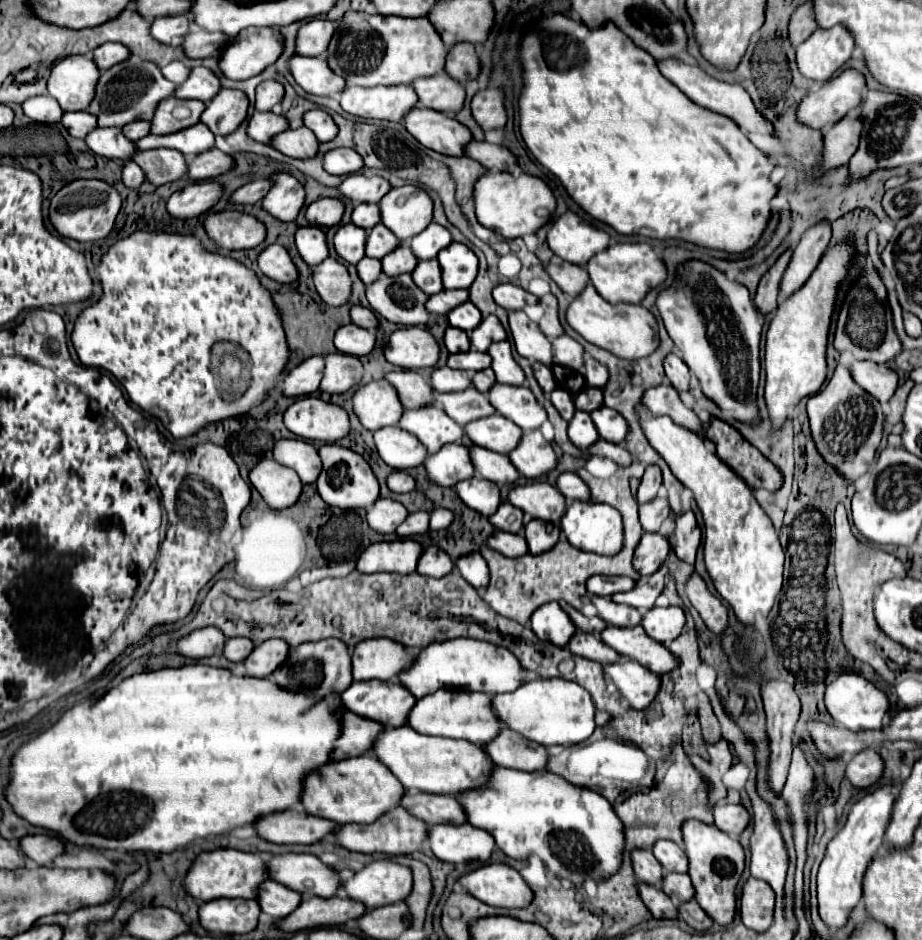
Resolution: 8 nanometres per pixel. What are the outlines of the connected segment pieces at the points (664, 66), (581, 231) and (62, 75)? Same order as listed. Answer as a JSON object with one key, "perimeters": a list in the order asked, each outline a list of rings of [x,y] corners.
{"perimeters":[[[[656,59],[656,65],[660,69],[660,73],[672,81],[690,101],[694,101],[696,105],[704,107],[704,109],[710,109],[714,113],[720,113],[720,115],[726,115],[730,117],[742,131],[746,133],[760,133],[760,135],[772,135],[772,125],[758,113],[758,109],[754,107],[750,95],[744,91],[744,88],[740,85],[728,85],[724,81],[718,81],[710,75],[706,75],[700,67],[696,65],[688,65],[684,61],[678,61],[678,59]]],[[[578,213],[560,215],[546,237],[550,249],[570,263],[586,263],[598,251],[608,247],[608,233],[586,223]]],[[[70,55],[52,67],[46,89],[64,111],[82,111],[94,95],[96,81],[98,67],[94,67],[94,59],[90,55]]]]}

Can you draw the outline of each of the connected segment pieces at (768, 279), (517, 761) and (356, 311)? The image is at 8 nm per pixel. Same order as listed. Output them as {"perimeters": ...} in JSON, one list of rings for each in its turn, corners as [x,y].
{"perimeters":[[[[792,251],[782,253],[782,255],[776,259],[776,263],[774,263],[774,265],[762,275],[762,279],[760,279],[760,285],[758,285],[754,303],[758,305],[758,309],[760,309],[764,315],[770,313],[770,311],[774,311],[774,309],[778,307],[778,301],[776,301],[776,297],[778,297],[778,285],[780,285],[782,273],[784,273],[784,269],[786,269],[786,265],[788,265],[788,261],[790,261],[790,255],[792,255]]],[[[502,727],[500,733],[482,745],[490,761],[498,767],[512,767],[520,771],[540,771],[548,761],[544,745],[528,741],[526,737]]],[[[352,305],[350,307],[350,319],[358,325],[358,327],[364,327],[364,329],[374,329],[378,325],[374,313],[366,307],[360,307],[360,305]]]]}

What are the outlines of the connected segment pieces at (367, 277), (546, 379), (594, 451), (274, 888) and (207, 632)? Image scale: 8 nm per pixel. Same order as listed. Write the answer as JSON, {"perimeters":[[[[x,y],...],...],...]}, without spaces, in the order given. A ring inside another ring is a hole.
{"perimeters":[[[[364,257],[358,261],[356,265],[358,269],[358,277],[364,281],[364,285],[370,285],[374,283],[374,279],[382,273],[382,265],[378,259],[370,259],[370,257]]],[[[532,363],[532,371],[534,371],[534,377],[536,377],[536,381],[538,381],[538,385],[542,387],[544,393],[550,393],[550,391],[556,389],[556,381],[554,381],[554,375],[552,375],[548,365]]],[[[598,439],[588,451],[590,451],[590,455],[608,457],[608,459],[612,459],[614,463],[624,465],[624,467],[632,463],[632,457],[630,457],[630,453],[628,453],[624,447],[620,447],[620,445],[616,445],[616,443],[610,443],[610,441],[604,441],[604,439]]],[[[272,879],[262,881],[256,895],[260,909],[274,919],[282,919],[282,915],[290,915],[290,911],[298,907],[298,899],[302,899],[300,893],[286,889],[280,883],[274,883]]],[[[216,627],[196,629],[172,643],[172,651],[190,659],[202,659],[216,653],[218,647],[224,645],[224,635]]]]}

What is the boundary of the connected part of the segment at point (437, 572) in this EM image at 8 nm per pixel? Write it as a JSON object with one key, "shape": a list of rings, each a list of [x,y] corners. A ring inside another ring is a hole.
{"shape":[[[426,547],[418,559],[416,571],[426,577],[442,577],[454,569],[454,563],[440,547]]]}

